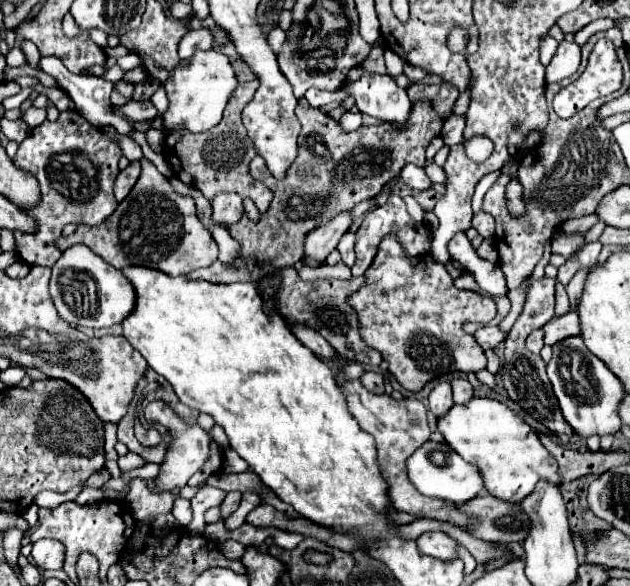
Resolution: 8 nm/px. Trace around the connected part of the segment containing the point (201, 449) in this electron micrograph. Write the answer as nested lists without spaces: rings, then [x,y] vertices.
[[[152,401],[148,403],[146,407],[146,421],[156,421],[160,425],[164,425],[168,429],[168,433],[172,435],[172,441],[166,445],[166,455],[164,455],[164,461],[160,465],[160,473],[158,477],[154,479],[156,481],[156,491],[174,491],[174,489],[182,489],[188,479],[202,469],[204,461],[208,459],[208,453],[210,453],[210,439],[208,439],[208,433],[198,427],[198,425],[188,425],[178,413],[174,413],[164,401]]]

